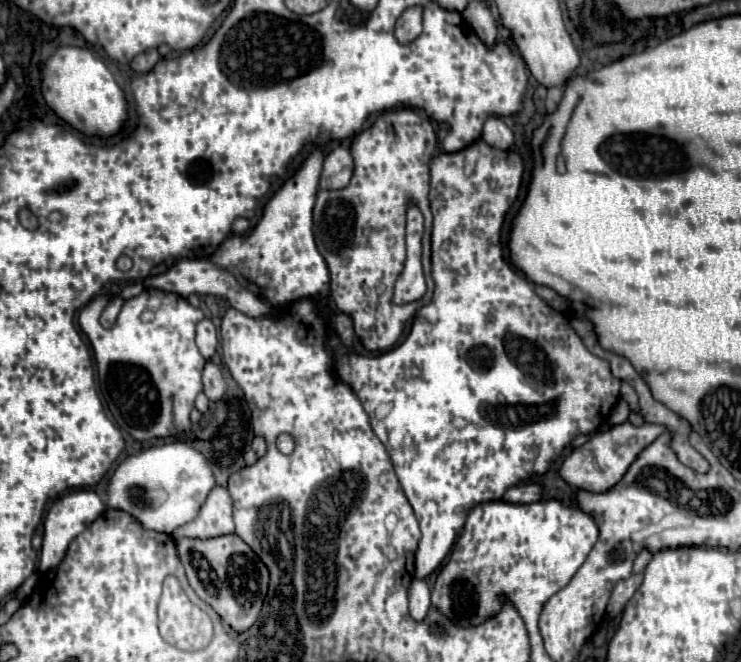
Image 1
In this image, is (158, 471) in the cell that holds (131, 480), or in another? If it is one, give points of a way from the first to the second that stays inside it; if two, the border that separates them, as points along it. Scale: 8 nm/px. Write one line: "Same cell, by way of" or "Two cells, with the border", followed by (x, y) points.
Same cell, by way of (138, 470)

